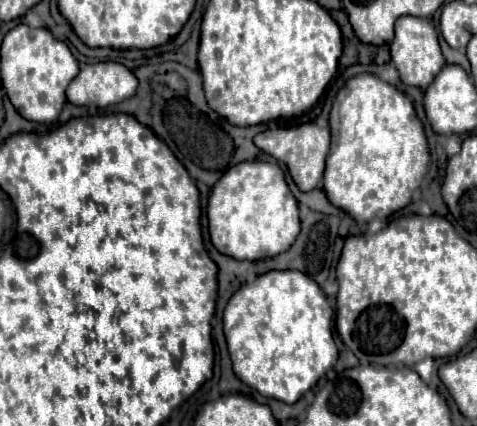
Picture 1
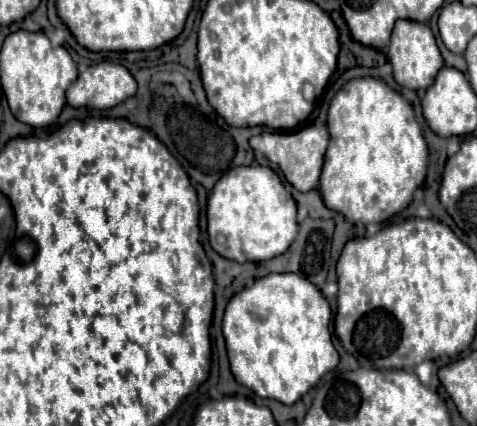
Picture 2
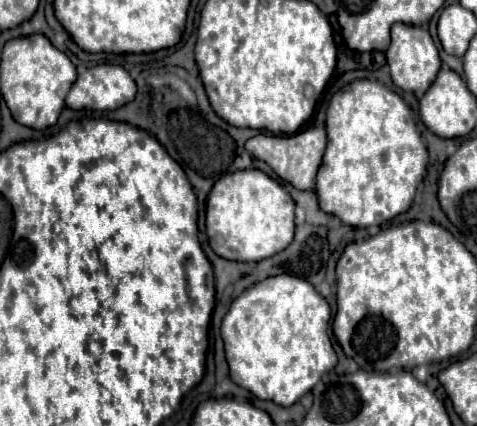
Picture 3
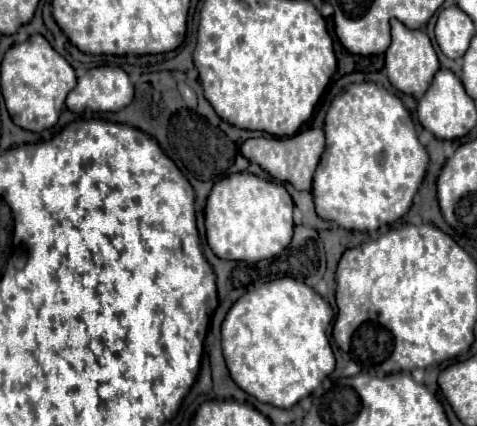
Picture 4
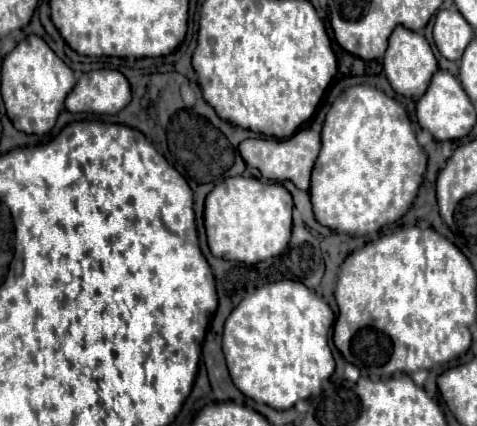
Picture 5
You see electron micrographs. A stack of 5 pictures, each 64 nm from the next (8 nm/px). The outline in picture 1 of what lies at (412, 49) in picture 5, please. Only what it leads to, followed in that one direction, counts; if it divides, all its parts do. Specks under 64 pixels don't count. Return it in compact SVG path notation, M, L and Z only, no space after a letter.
M402 16L396 20L396 36L390 44L390 56L400 74L402 84L416 86L422 90L432 84L436 74L444 66L444 56L442 56L442 50L438 44L438 34L436 34L434 26L428 20L414 18L414 16Z

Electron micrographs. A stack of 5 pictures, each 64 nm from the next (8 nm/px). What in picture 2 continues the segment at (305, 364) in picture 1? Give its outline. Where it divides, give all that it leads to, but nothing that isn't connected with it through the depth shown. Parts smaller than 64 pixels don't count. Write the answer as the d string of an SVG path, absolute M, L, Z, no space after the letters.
M268 274L260 280L256 280L250 288L244 288L242 292L238 292L236 296L232 296L232 300L228 302L226 306L226 314L224 314L224 324L222 324L222 332L224 332L224 338L226 338L226 348L228 348L228 360L230 360L230 370L232 370L232 376L238 384L250 388L254 394L258 394L260 398L272 398L272 400L278 400L282 404L294 404L296 400L300 400L326 372L330 372L332 368L336 368L338 364L338 352L336 348L332 346L332 336L330 336L330 318L332 318L332 310L326 302L326 298L320 294L320 290L308 282L304 276L300 274Z

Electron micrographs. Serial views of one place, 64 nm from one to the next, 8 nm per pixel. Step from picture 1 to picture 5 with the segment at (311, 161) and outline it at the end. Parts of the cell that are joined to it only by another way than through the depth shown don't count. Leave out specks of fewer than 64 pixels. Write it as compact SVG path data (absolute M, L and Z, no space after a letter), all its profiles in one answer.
M312 128L298 130L292 138L286 140L276 140L276 138L246 138L238 146L240 156L244 162L252 168L258 168L262 178L274 180L274 182L284 182L290 180L296 188L308 190L310 188L310 172L316 162L316 156L320 152L320 132Z

